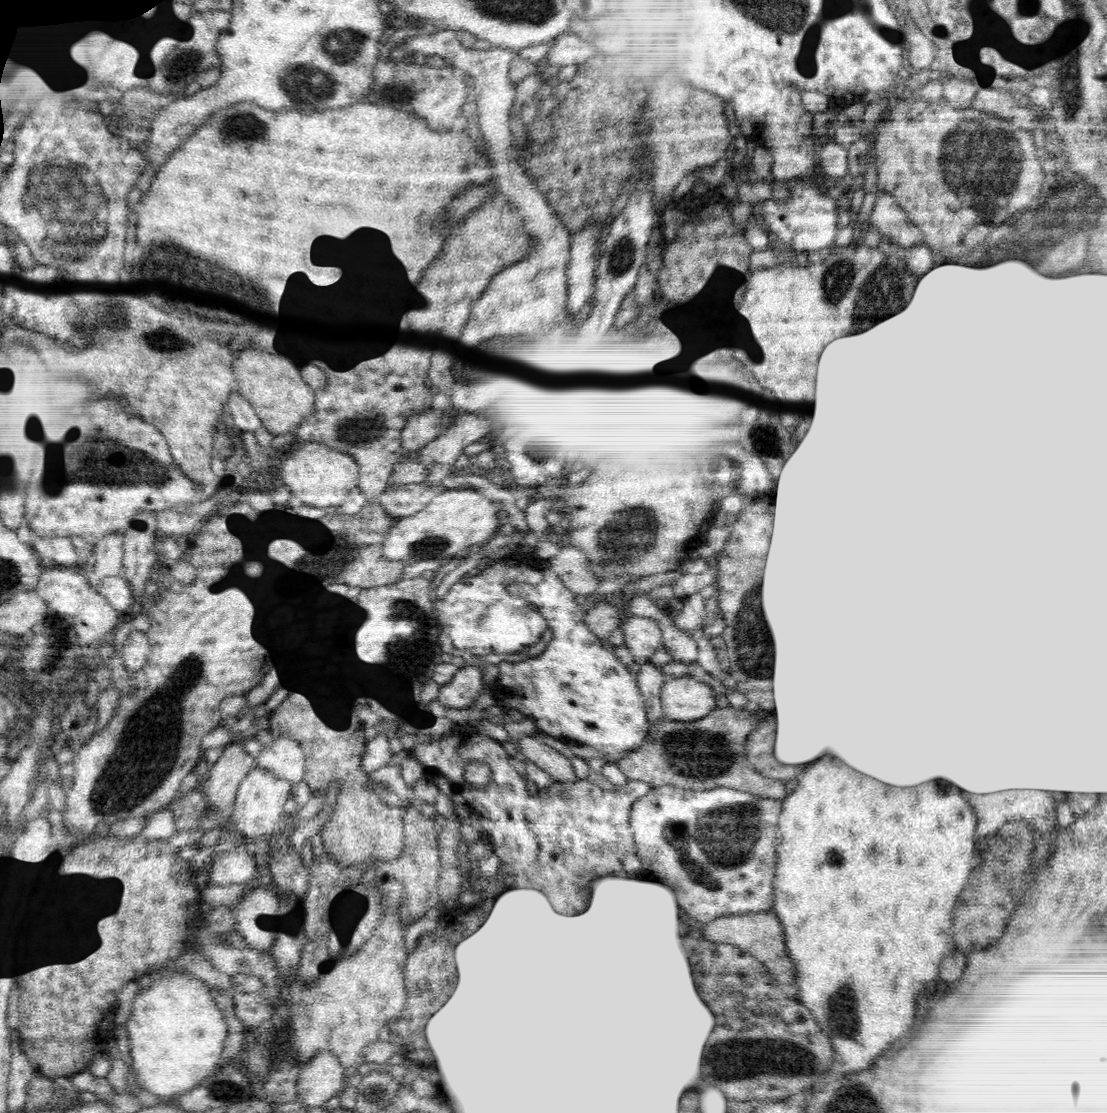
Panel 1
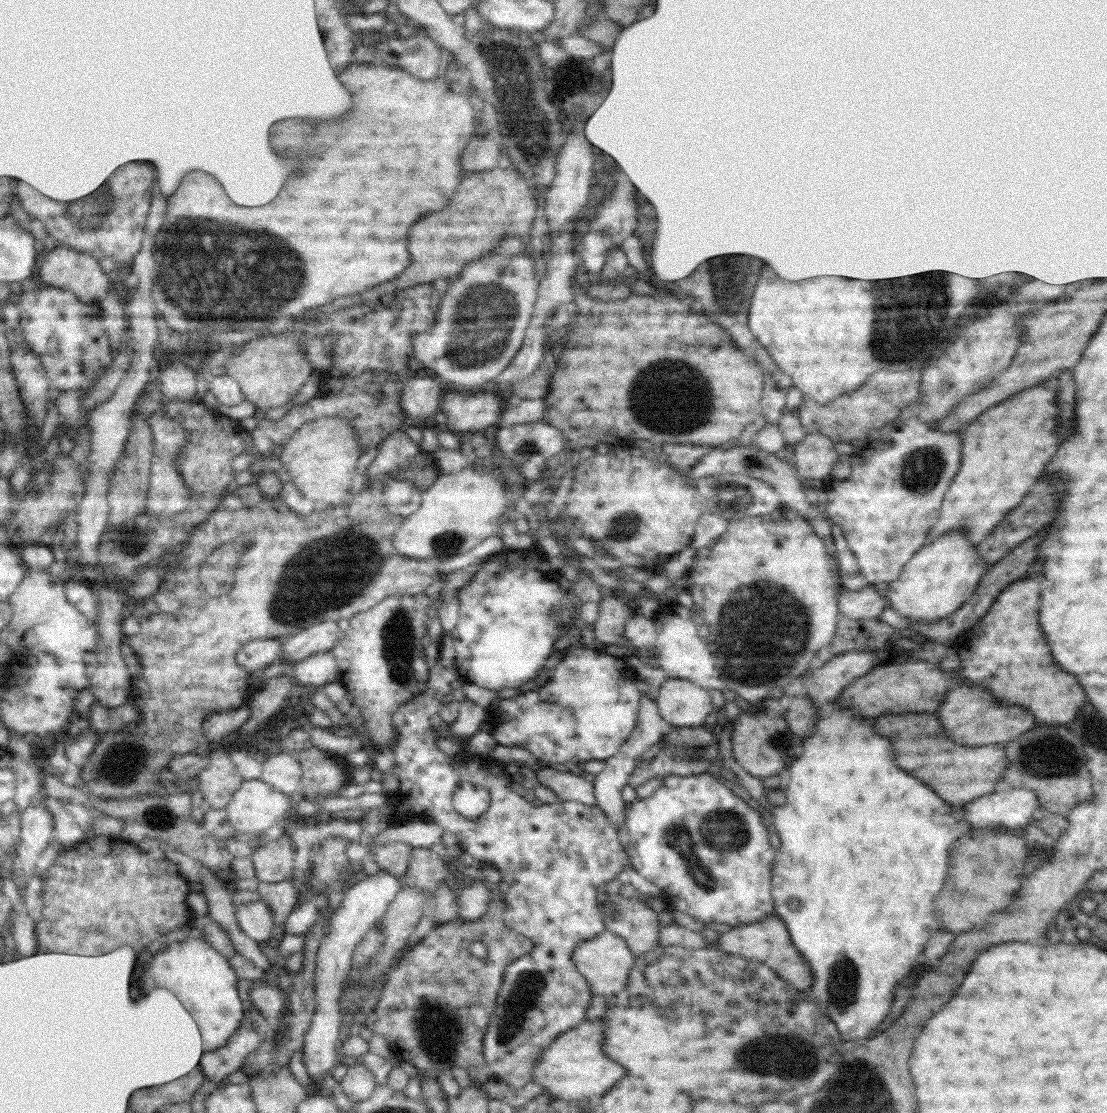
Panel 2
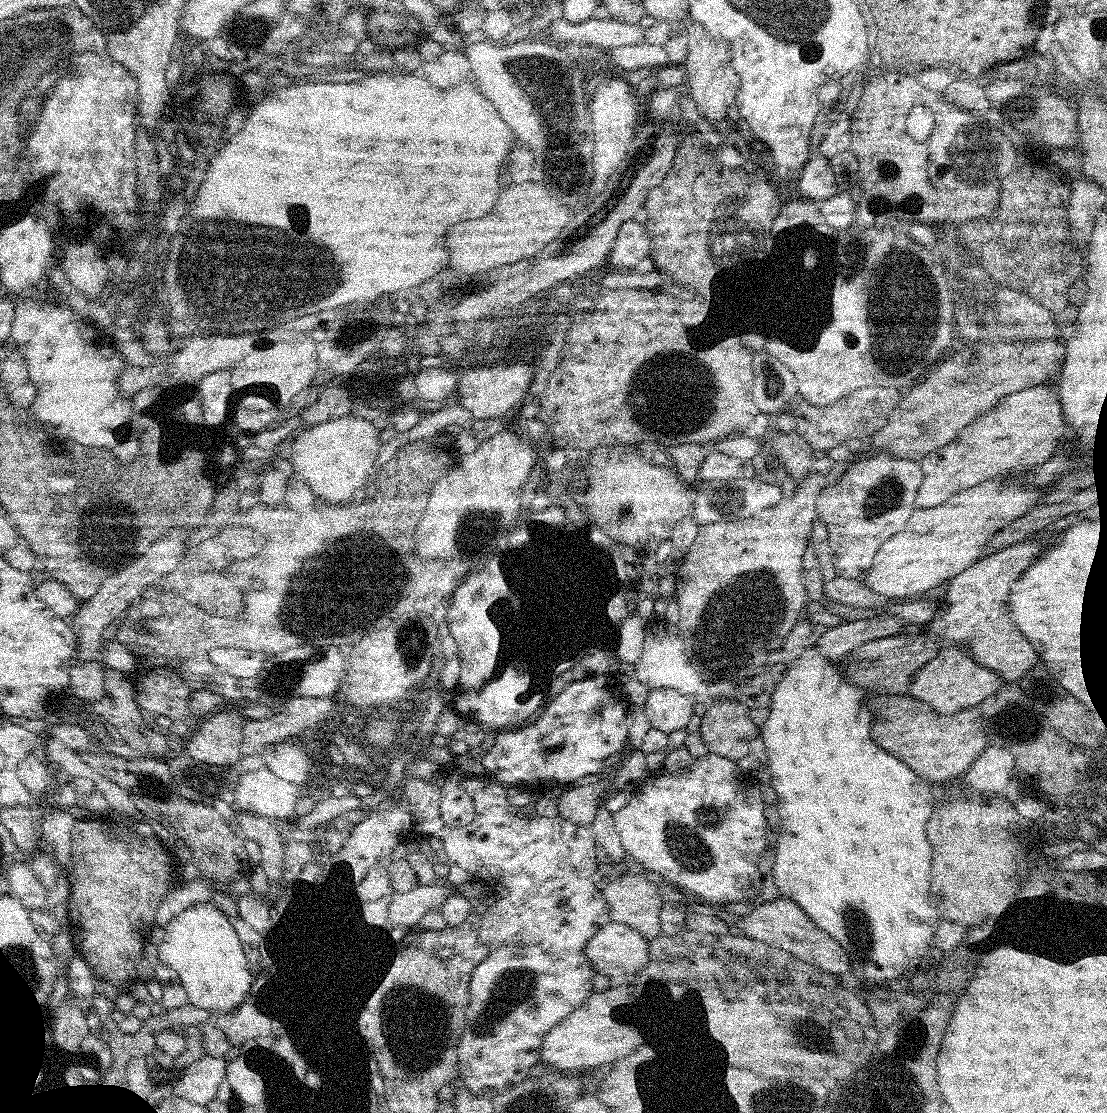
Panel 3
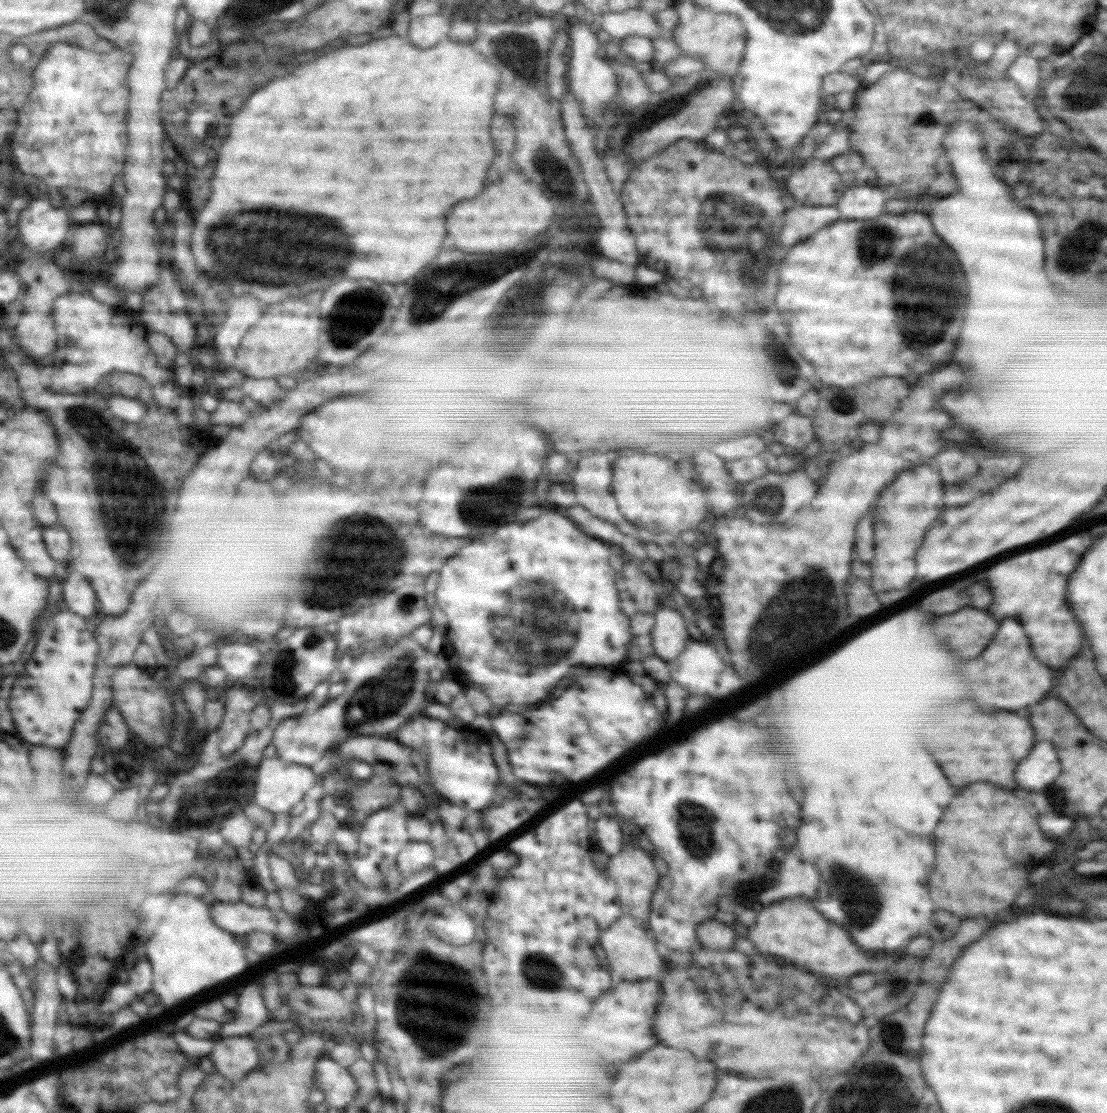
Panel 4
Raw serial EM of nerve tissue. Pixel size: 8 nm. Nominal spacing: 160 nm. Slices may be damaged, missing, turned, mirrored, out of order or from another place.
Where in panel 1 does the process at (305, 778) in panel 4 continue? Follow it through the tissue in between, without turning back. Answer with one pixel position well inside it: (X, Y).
(259, 806)

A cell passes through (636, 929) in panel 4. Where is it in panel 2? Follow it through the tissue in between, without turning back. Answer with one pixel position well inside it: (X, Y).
(605, 961)

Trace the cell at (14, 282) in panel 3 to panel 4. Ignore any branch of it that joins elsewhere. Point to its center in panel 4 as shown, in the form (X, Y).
(46, 230)

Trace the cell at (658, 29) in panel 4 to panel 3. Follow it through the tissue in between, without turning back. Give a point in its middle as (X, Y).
(610, 34)

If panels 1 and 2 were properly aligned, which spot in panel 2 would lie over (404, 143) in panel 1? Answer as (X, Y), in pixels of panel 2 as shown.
(392, 115)

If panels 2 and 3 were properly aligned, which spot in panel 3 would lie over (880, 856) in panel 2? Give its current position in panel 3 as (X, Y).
(867, 843)

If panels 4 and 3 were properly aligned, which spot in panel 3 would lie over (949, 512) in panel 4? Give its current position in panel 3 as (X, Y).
(913, 508)

